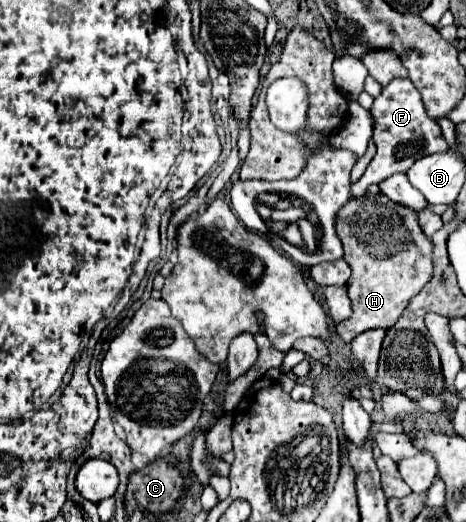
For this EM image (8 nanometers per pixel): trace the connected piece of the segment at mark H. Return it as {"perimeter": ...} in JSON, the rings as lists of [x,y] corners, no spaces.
{"perimeter":[[[365,194],[363,198],[349,200],[337,214],[337,236],[343,242],[345,260],[351,266],[353,274],[347,282],[347,292],[353,302],[353,316],[347,322],[341,322],[337,326],[337,334],[351,342],[355,336],[359,336],[365,330],[371,328],[391,328],[397,318],[407,308],[409,300],[419,294],[419,290],[429,282],[433,274],[433,254],[431,254],[431,240],[423,234],[423,230],[417,224],[417,214],[413,210],[407,210],[403,206],[395,206],[385,194]]]}

